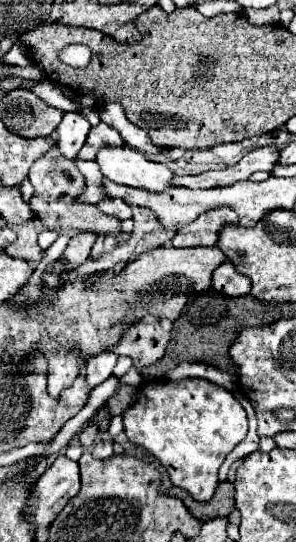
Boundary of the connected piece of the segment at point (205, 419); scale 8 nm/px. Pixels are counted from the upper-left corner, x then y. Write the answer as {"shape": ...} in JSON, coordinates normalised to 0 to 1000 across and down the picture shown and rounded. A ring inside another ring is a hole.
{"shape":[[[662,696],[615,703],[568,703],[568,699],[486,703],[480,714],[466,718],[459,740],[412,762],[412,773],[432,814],[520,839],[568,869],[581,895],[635,906],[662,924],[703,924],[723,913],[736,899],[743,858],[757,854],[764,839],[838,799],[838,769],[824,751],[797,740],[797,732],[770,718],[703,699],[662,699]]]}

